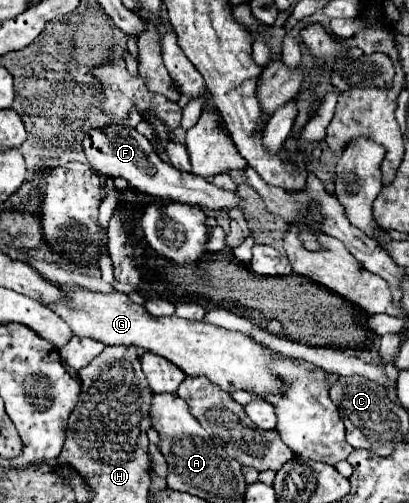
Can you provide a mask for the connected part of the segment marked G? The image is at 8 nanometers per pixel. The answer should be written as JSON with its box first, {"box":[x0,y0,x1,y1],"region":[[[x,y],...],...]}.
{"box":[43,281,281,397],"region":[[[57,281],[55,283],[65,297],[69,297],[67,301],[57,301],[57,303],[43,303],[45,307],[49,307],[53,313],[57,313],[61,319],[65,319],[65,323],[71,327],[71,331],[77,337],[93,337],[105,345],[135,345],[141,347],[145,351],[151,351],[155,355],[161,355],[165,359],[169,359],[173,365],[177,365],[185,375],[193,375],[193,377],[207,377],[211,383],[219,385],[223,391],[253,391],[259,397],[265,397],[269,393],[277,393],[281,391],[281,383],[275,381],[273,375],[269,375],[269,363],[271,357],[269,353],[273,353],[267,347],[261,347],[259,343],[255,343],[253,339],[245,337],[243,333],[237,331],[227,331],[223,327],[211,325],[209,321],[191,321],[191,319],[181,319],[177,315],[169,315],[169,317],[155,317],[149,315],[145,311],[143,305],[133,303],[127,295],[123,293],[97,293],[97,291],[87,291],[85,287],[79,285],[63,285]]]}

